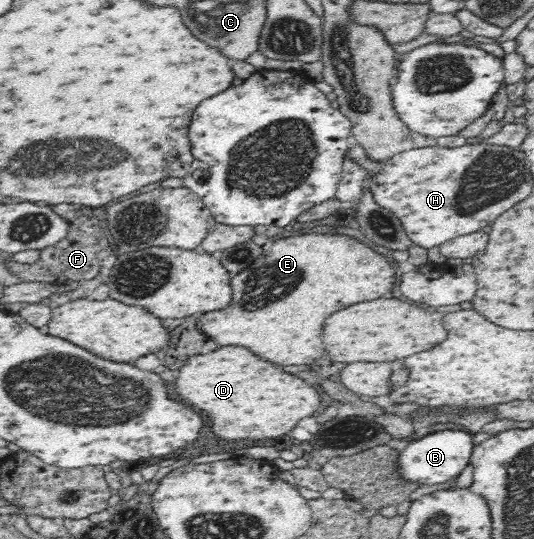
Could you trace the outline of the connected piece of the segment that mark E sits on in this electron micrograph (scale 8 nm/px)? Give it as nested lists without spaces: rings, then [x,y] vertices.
[[[304,234],[284,238],[276,240],[260,258],[256,258],[252,266],[232,276],[230,304],[223,309],[197,315],[196,325],[200,334],[214,341],[219,348],[244,346],[260,360],[280,366],[310,364],[324,354],[322,334],[330,314],[358,302],[384,297],[392,290],[394,282],[394,270],[386,258],[356,239],[332,234]]]

